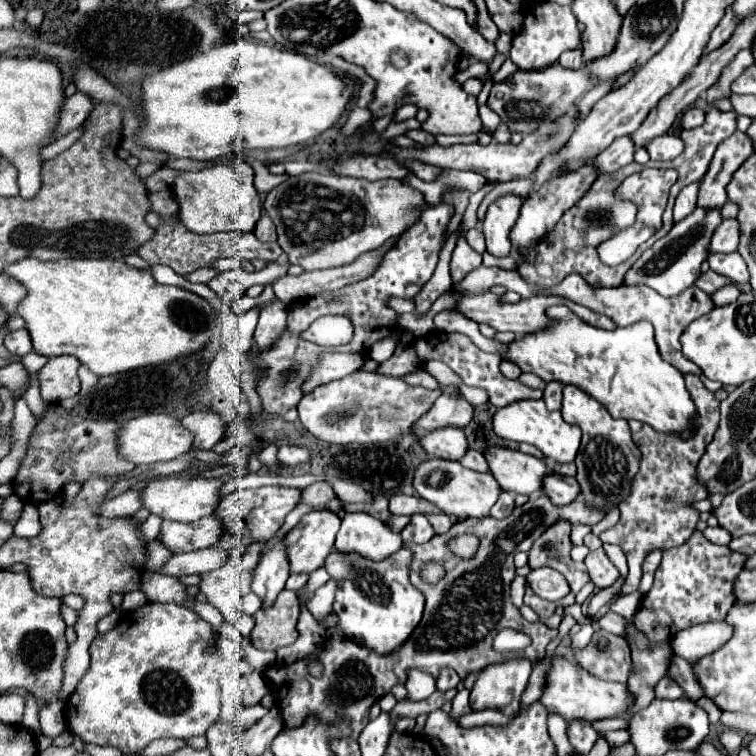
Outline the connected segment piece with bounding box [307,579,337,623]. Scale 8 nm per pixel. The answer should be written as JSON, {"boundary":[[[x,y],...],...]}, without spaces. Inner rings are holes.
{"boundary":[[[331,579],[327,585],[317,589],[313,599],[309,601],[307,609],[315,617],[317,623],[323,623],[331,615],[331,603],[333,603],[333,597],[335,597],[335,589],[337,589],[337,583]]]}

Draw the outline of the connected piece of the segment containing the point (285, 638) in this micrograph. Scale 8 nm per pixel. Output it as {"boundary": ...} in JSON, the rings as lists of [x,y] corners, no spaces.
{"boundary":[[[283,591],[275,605],[267,611],[257,611],[255,627],[251,631],[251,643],[257,649],[275,651],[277,647],[291,645],[297,637],[297,621],[299,621],[301,605],[293,591]]]}

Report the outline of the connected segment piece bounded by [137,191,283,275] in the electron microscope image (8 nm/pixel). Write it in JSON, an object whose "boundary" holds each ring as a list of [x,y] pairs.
{"boundary":[[[171,191],[153,193],[153,195],[149,195],[149,201],[151,201],[151,211],[157,213],[159,217],[163,217],[163,223],[155,229],[153,239],[137,249],[137,255],[143,257],[151,265],[155,265],[155,263],[167,265],[175,273],[185,275],[185,273],[191,273],[195,269],[209,267],[215,259],[221,259],[221,257],[231,257],[233,255],[233,257],[247,259],[247,261],[251,261],[251,259],[275,261],[283,253],[277,241],[261,243],[253,233],[209,233],[209,235],[199,235],[189,231],[177,217],[179,215],[179,203],[177,203],[177,199]]]}

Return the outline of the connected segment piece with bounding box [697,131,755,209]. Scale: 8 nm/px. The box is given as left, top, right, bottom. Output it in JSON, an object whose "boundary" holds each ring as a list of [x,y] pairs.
{"boundary":[[[735,131],[729,139],[725,139],[713,155],[707,175],[701,179],[697,207],[721,209],[727,201],[725,187],[731,175],[741,167],[745,159],[749,159],[749,155],[753,155],[753,151],[755,147],[747,133]]]}

